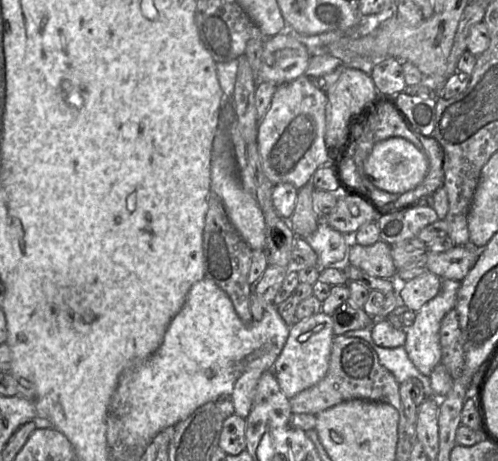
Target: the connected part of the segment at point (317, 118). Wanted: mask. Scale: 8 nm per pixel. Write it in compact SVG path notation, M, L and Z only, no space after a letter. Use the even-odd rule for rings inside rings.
M305 74L276 87L270 106L259 122L257 137L262 168L273 185L291 183L299 190L311 183L319 167L329 163L326 124L326 92L314 85Z

